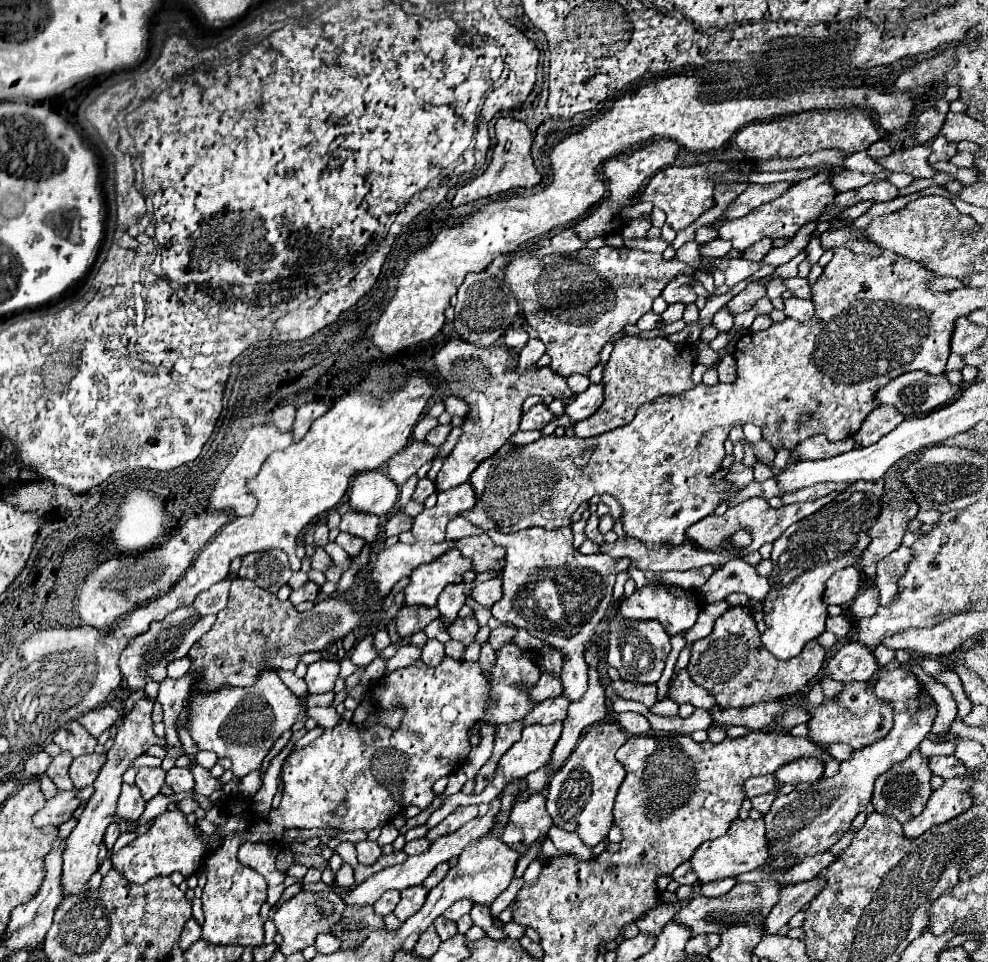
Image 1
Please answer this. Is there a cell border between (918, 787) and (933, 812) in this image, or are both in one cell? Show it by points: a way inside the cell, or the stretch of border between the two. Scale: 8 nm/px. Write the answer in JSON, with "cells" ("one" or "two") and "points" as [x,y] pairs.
{"cells":"two","points":[[901,824],[910,821],[912,817],[920,815],[933,792]]}

